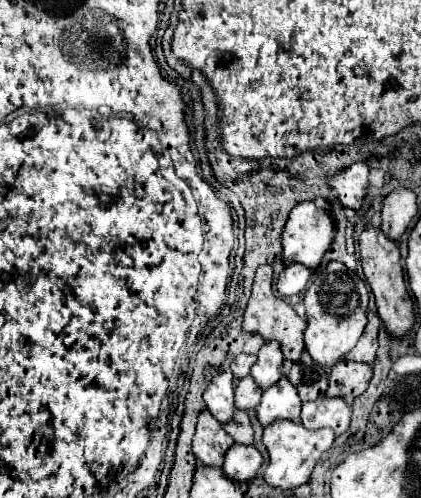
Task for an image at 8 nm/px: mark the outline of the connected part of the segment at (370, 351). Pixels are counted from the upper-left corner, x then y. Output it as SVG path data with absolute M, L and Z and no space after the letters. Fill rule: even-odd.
M369 312L367 316L367 326L365 326L365 332L357 344L357 348L353 348L353 352L349 352L349 356L345 356L347 360L353 360L353 362L365 362L365 364L373 364L375 360L375 354L377 354L377 334L379 334L379 328L381 328L381 318L375 314L375 312Z

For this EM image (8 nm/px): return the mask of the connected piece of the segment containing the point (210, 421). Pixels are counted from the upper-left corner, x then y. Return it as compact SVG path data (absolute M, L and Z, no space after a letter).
M209 410L199 414L197 432L193 436L193 454L205 466L223 466L227 450L235 444L235 440L223 430L223 426L211 416Z

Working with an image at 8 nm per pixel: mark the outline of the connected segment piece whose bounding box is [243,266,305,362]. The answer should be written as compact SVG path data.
M259 266L255 274L255 284L253 284L253 294L249 298L247 310L245 310L245 320L243 320L243 330L261 334L265 340L277 340L281 342L283 356L291 362L297 362L301 352L305 350L303 346L303 330L305 330L305 320L297 316L297 312L279 296L273 294L273 268L271 266Z

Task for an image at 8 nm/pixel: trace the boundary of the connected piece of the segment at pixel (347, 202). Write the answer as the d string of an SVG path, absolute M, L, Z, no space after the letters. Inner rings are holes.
M357 162L351 168L345 168L345 172L331 178L329 186L337 192L337 198L343 206L361 210L369 188L369 168L363 162Z

